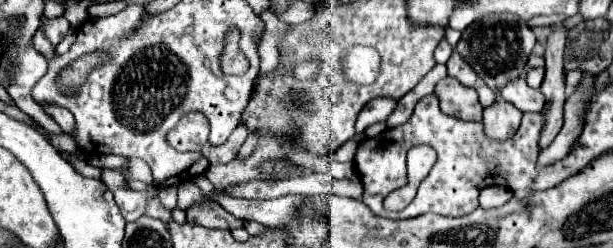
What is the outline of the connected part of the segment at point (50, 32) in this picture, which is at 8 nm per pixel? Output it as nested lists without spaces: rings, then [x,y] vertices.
[[[41,16],[41,30],[43,30],[45,38],[47,38],[53,46],[57,46],[57,44],[63,40],[63,36],[67,34],[67,30],[69,30],[69,22],[65,20],[65,16],[59,16],[59,18]]]

